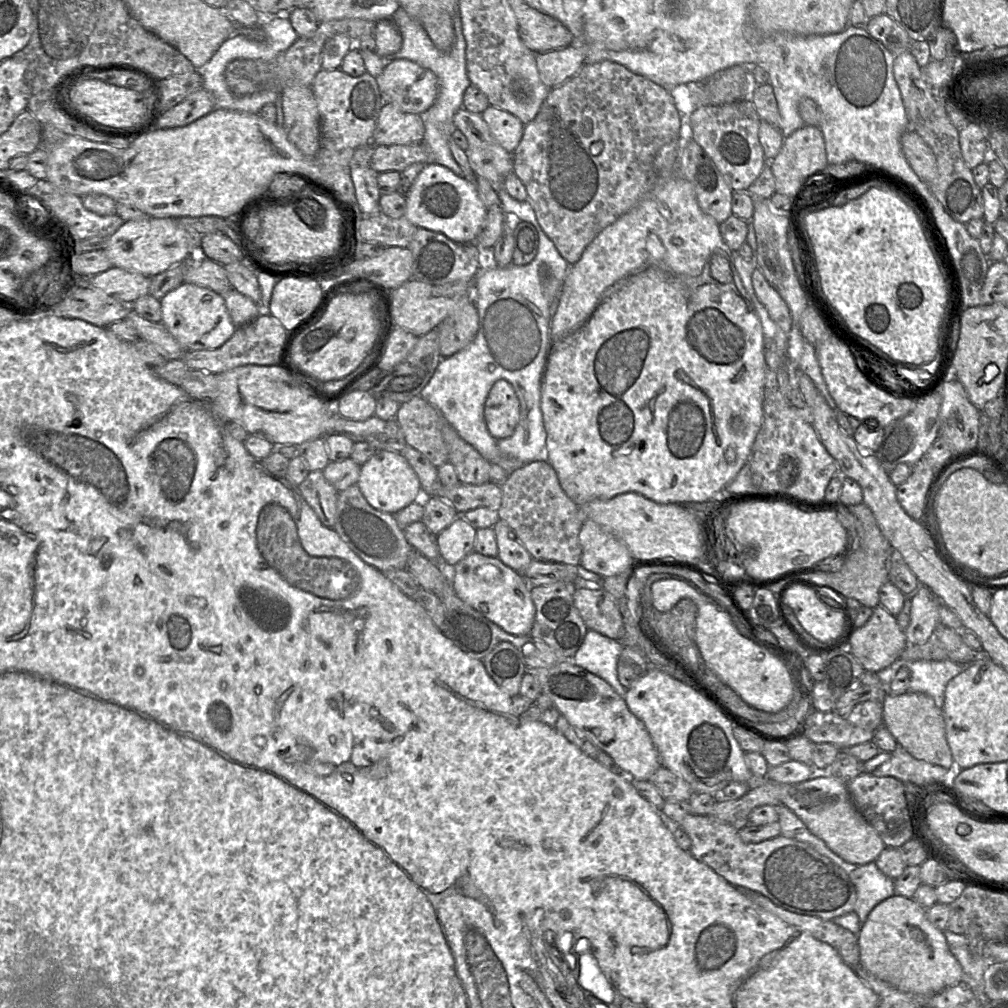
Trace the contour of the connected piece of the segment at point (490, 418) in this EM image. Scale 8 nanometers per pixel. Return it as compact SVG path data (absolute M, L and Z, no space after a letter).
M498 380L491 387L484 404L484 419L490 435L496 440L510 437L519 422L520 402L513 387L506 380Z

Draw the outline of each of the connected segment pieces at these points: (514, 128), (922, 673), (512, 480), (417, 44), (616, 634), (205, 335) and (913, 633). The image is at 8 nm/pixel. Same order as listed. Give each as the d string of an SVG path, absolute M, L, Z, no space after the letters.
M489 106L481 114L493 138L509 153L513 153L523 136L525 125L513 114Z
M898 658L896 661L894 661L890 666L887 668L881 670L877 673L880 681L883 685L887 686L890 684L894 676L897 674L897 672L901 668L907 668L910 671L910 682L907 692L913 692L913 693L923 693L929 697L931 697L935 703L935 705L942 709L944 704L944 693L945 688L948 684L948 682L960 674L962 671L964 671L964 667L958 665L955 662L952 662L949 659L943 660L943 661L933 661L933 660L905 660L902 658Z
M533 461L523 465L509 474L501 490L499 518L509 525L534 560L580 565L582 547L579 533L585 522L584 513L563 491L548 462Z
M401 7L393 14L391 19L402 35L402 46L398 52L384 58L386 65L394 60L410 60L432 71L438 79L439 92L435 102L429 109L419 114L425 131L422 142L430 153L430 163L447 167L454 174L463 177L463 171L454 160L449 148L449 142L452 140L451 134L455 130L453 117L462 108L464 92L471 85L466 71L466 40L462 32L459 13L456 12L452 17L455 42L449 52L443 52L436 48L423 27L412 19Z
M576 589L574 604L588 629L621 641L625 634L622 614L604 589Z
M182 283L161 300L162 321L185 351L213 350L234 334L236 327L228 313L224 298L209 288Z
M920 583L911 597L911 604L911 620L904 633L908 644L924 644L939 623L934 594Z

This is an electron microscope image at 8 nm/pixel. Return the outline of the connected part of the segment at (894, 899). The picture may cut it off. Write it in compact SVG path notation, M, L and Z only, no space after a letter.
M893 895L872 909L857 936L860 965L867 972L902 992L932 996L962 981L963 970L952 954L943 931L928 921L926 910L912 898Z

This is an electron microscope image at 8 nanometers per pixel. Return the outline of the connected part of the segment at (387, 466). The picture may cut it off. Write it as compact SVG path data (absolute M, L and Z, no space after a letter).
M377 451L360 467L357 484L361 493L373 508L391 514L396 514L411 503L422 499L419 478L406 458L399 452Z

